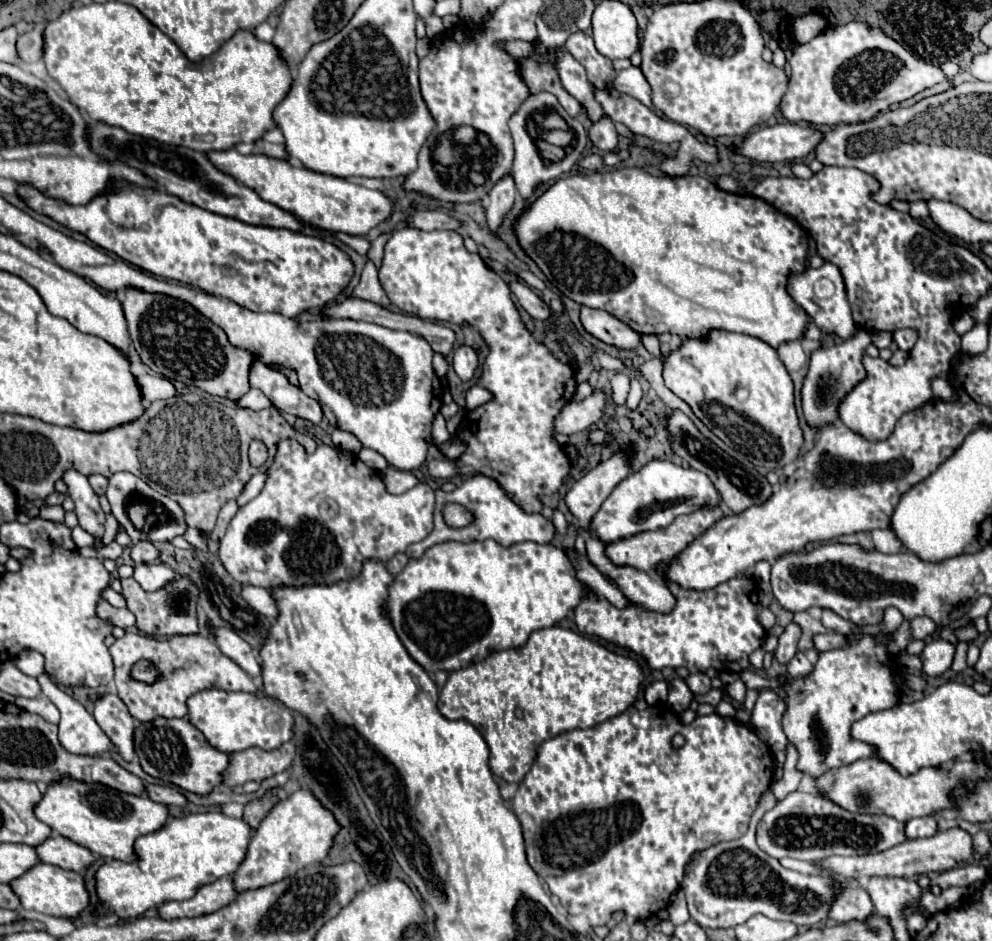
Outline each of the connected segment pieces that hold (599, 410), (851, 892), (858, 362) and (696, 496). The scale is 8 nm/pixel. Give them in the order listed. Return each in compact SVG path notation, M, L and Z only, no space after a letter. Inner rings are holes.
M594 390L580 402L570 402L556 416L556 432L576 434L588 430L592 424L600 422L606 410L608 394L604 390Z
M854 878L840 882L842 882L842 892L832 904L830 918L836 920L838 924L846 924L852 920L868 920L868 916L874 914L874 904L868 892Z
M858 330L856 338L852 338L852 340L812 352L810 370L808 370L808 376L802 386L802 408L804 408L804 416L806 416L808 424L822 428L828 422L836 422L836 418L838 418L836 408L838 408L840 400L864 378L862 356L864 356L864 348L868 344L870 344L870 332Z
M654 460L638 472L632 472L612 490L598 514L592 518L592 532L602 542L616 542L644 530L666 528L680 514L690 514L698 508L716 504L720 504L718 490L704 472L682 468L666 460Z

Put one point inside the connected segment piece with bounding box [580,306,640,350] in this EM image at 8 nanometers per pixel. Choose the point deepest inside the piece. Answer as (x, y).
(604, 326)

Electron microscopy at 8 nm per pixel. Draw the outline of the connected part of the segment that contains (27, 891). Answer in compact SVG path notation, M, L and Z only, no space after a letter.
M52 864L34 866L24 876L10 882L10 886L20 896L20 902L22 902L24 910L36 910L36 912L42 912L42 914L48 914L48 916L74 920L90 906L90 892L86 890L84 874L68 872L68 870L56 868Z

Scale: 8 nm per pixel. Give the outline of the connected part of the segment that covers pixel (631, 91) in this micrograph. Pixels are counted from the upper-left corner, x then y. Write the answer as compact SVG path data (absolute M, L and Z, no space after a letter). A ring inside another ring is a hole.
M630 66L628 70L622 70L616 74L616 80L614 80L614 88L622 94L628 94L636 100L640 100L644 106L652 106L652 100L650 100L650 86L646 82L646 78L642 76L640 68L634 68Z

